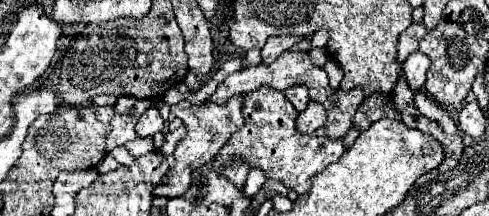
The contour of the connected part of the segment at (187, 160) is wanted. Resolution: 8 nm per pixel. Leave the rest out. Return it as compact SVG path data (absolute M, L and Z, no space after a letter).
M243 95L241 97L231 97L227 105L209 105L209 103L193 105L189 101L181 101L181 103L171 107L171 111L187 127L187 135L175 147L175 153L173 153L175 165L173 165L173 169L169 169L167 181L163 181L157 189L153 189L155 197L167 197L167 199L181 197L191 187L191 183L193 183L191 175L201 165L211 161L219 153L219 149L229 141L229 137L239 131L239 127L241 127L241 99L243 99Z

